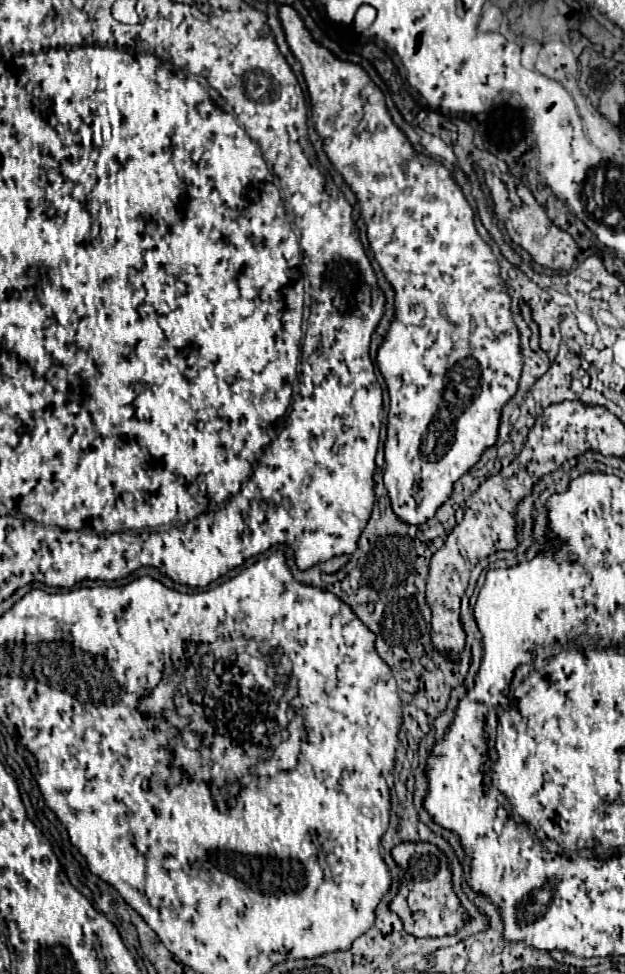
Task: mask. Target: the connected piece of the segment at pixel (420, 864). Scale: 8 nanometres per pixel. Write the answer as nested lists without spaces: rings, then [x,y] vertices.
[[[402,842],[394,846],[392,856],[402,866],[404,880],[390,908],[394,908],[398,916],[402,916],[406,932],[418,938],[456,934],[468,922],[468,914],[452,888],[452,870],[446,854],[438,846],[428,842]]]

